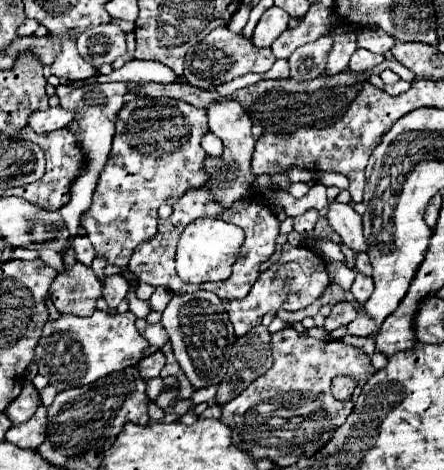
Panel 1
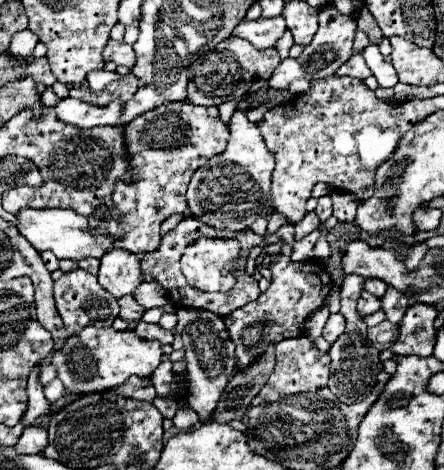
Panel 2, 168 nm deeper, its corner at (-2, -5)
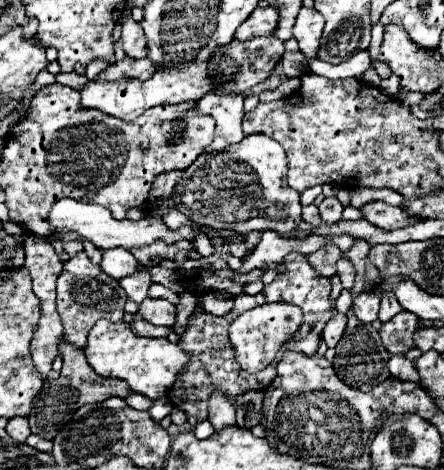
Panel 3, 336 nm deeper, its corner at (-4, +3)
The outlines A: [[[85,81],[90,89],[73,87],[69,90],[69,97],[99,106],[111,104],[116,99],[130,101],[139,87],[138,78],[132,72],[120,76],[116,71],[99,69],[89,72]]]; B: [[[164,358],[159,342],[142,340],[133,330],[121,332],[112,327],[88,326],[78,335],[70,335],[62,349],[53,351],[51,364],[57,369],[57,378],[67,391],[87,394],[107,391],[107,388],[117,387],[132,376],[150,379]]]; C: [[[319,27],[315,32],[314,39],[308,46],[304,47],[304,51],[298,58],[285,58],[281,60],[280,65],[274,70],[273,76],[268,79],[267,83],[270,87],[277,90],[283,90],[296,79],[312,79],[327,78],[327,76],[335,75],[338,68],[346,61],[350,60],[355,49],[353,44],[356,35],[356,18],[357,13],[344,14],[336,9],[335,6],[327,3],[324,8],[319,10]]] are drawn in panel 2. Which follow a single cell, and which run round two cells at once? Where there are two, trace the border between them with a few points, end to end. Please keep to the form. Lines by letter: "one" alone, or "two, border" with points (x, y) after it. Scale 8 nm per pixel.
A: two, border (121, 77), (110, 81), (102, 89), (90, 89)
B: one
C: one

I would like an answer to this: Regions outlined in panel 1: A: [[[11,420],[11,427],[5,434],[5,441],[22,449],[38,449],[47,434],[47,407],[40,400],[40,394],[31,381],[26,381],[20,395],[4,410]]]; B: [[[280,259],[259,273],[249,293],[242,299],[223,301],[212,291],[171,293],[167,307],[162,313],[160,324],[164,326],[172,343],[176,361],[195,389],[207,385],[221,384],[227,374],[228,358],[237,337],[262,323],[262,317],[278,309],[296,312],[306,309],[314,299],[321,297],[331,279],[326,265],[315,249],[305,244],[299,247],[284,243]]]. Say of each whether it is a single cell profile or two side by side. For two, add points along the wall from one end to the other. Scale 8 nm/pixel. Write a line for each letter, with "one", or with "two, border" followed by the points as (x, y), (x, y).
A: two, border (40, 401), (29, 418), (23, 422), (12, 424)
B: two, border (224, 301), (224, 309), (236, 337)

